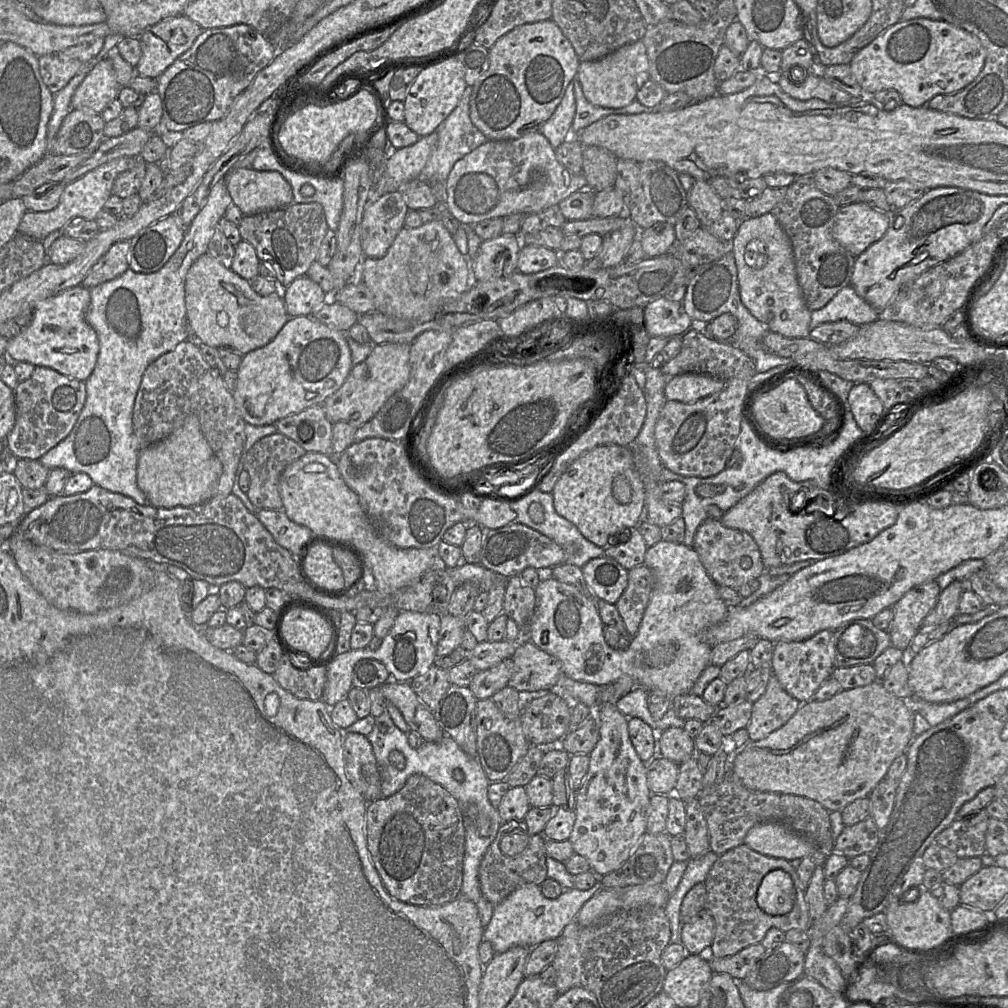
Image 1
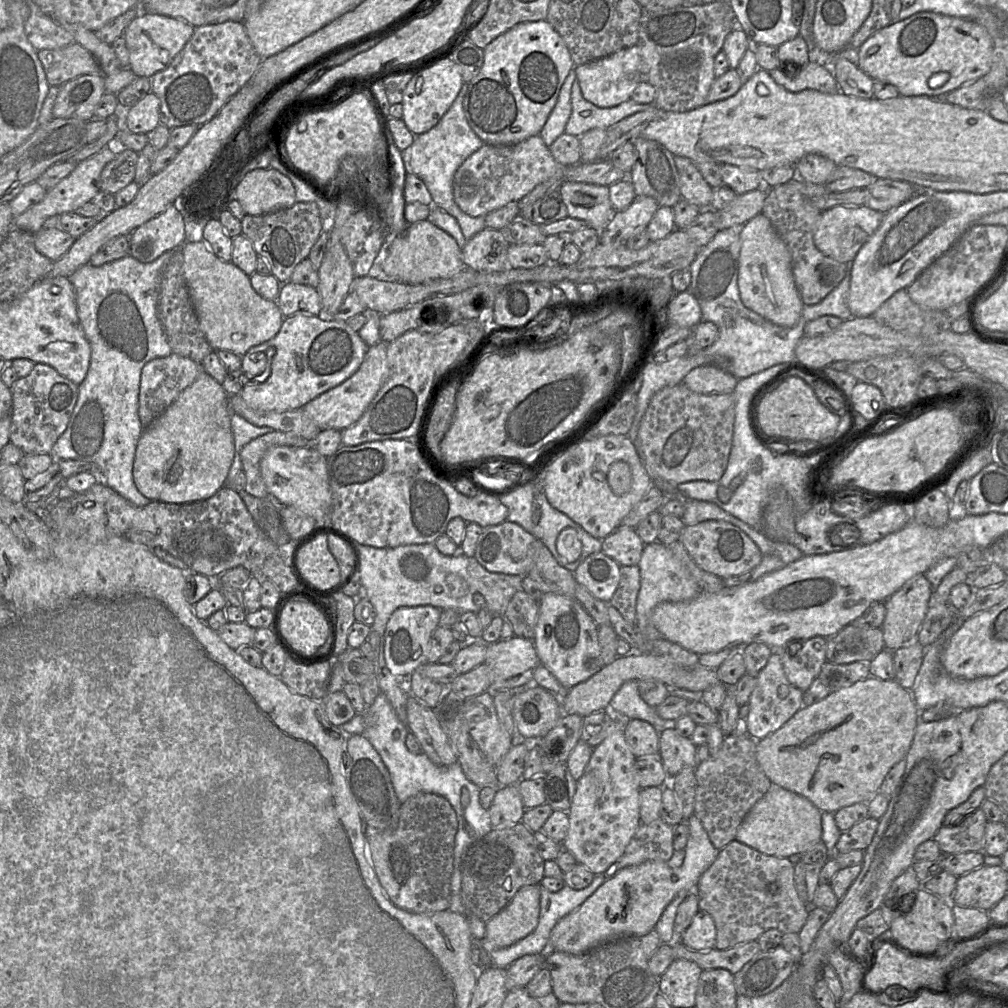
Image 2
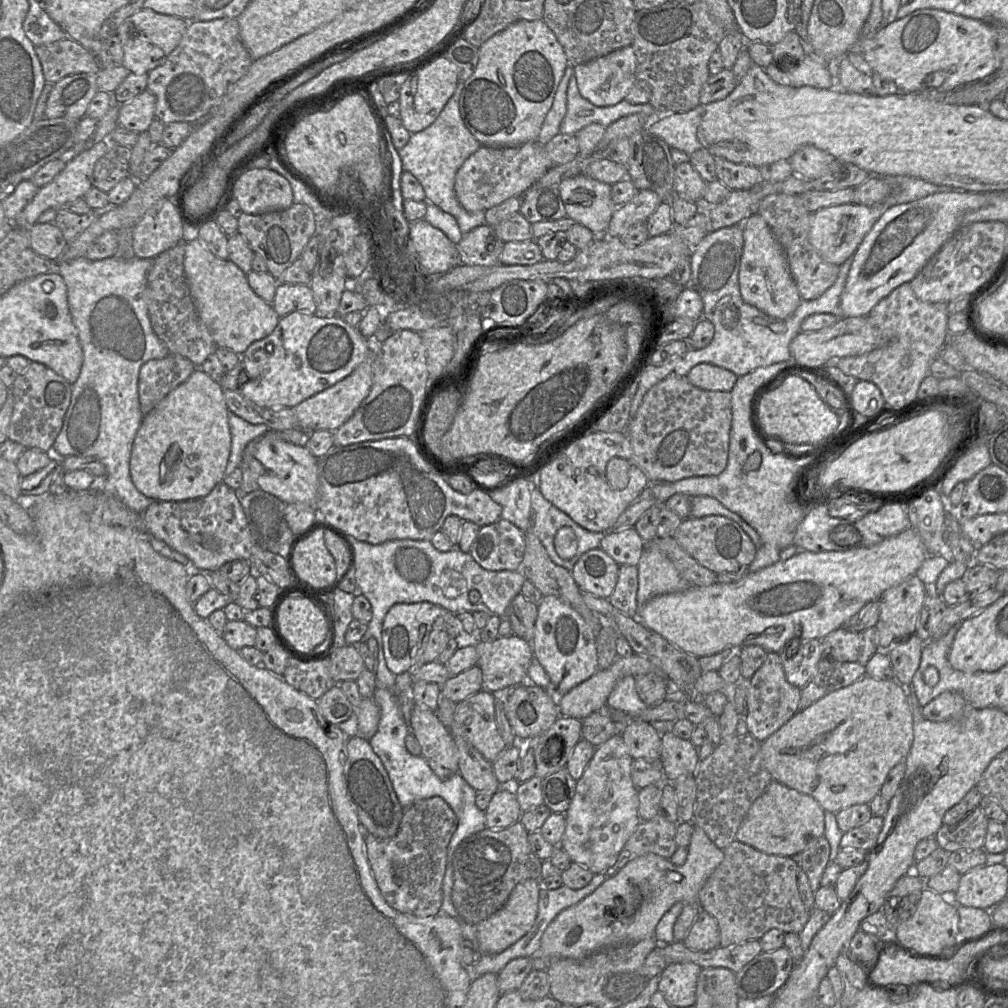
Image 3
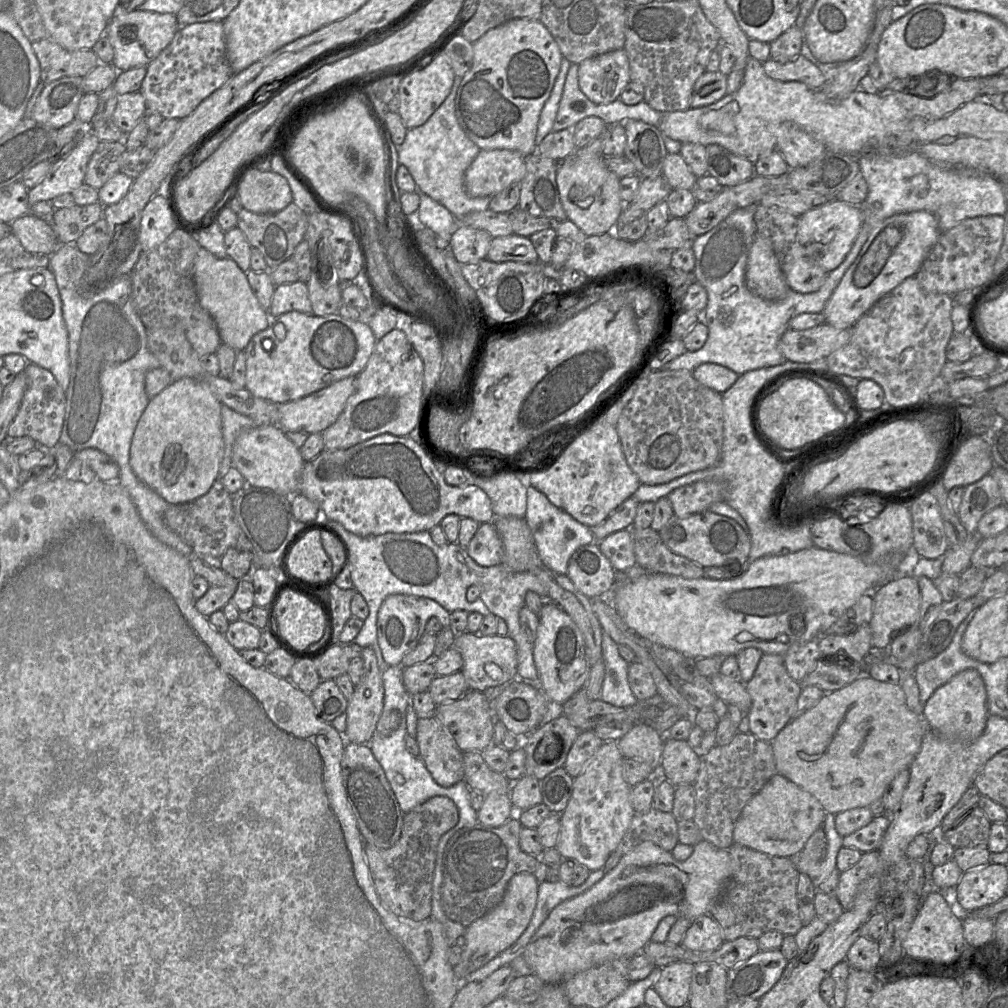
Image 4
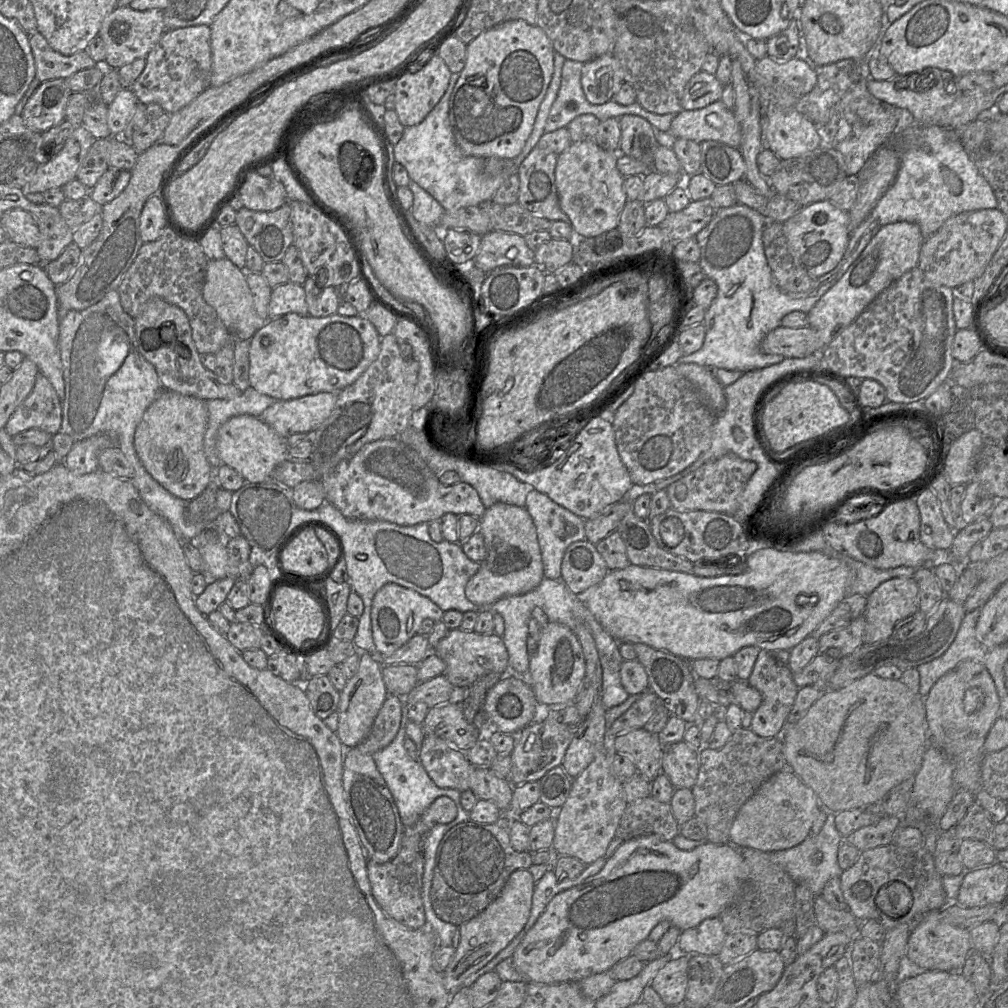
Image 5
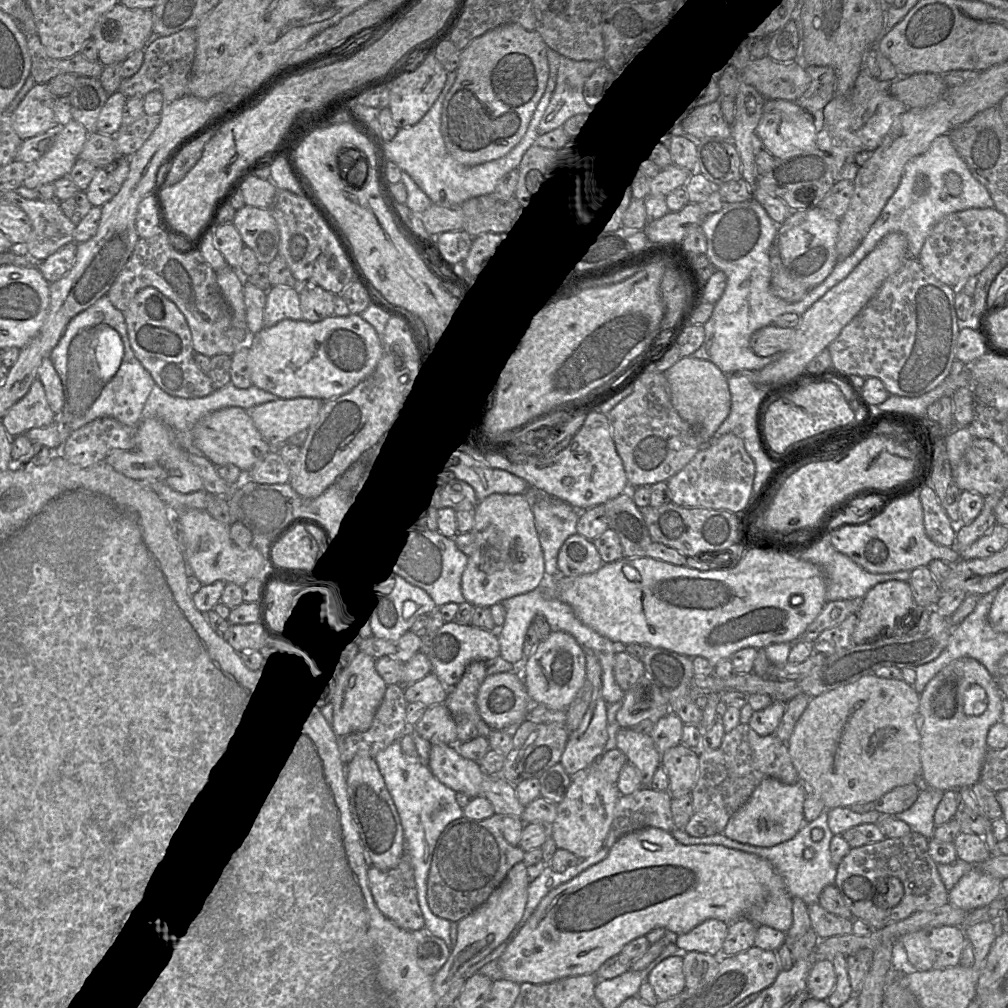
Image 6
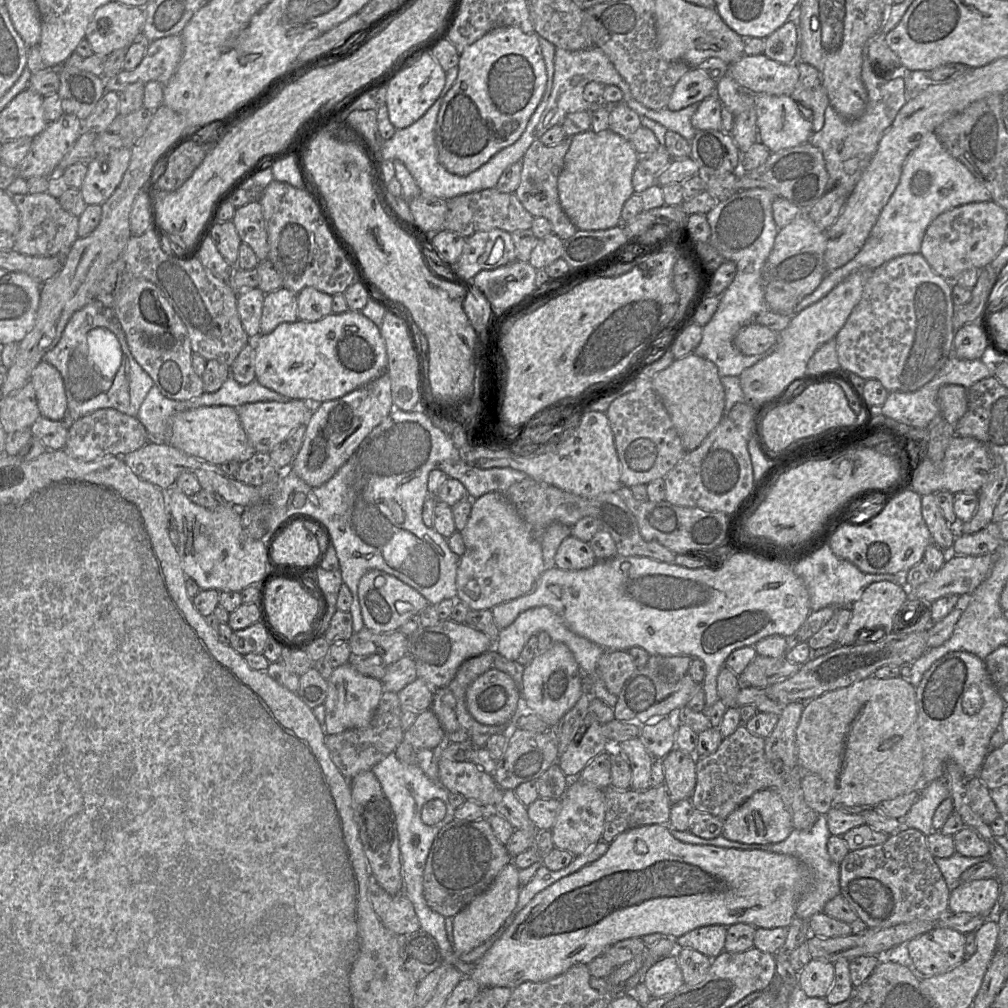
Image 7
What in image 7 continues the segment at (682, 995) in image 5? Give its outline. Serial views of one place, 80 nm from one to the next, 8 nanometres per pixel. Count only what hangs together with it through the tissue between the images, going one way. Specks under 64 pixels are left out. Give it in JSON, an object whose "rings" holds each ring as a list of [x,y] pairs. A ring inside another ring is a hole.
{"rings":[[[675,955],[657,961],[642,981],[652,998],[660,998],[677,991],[685,982]]]}

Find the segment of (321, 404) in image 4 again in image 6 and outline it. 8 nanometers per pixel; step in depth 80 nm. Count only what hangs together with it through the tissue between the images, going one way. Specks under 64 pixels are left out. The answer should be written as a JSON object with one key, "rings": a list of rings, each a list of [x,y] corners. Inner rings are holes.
{"rings":[[[279,398],[251,407],[247,413],[262,438],[277,450],[289,437],[310,427],[323,403],[317,398]]]}

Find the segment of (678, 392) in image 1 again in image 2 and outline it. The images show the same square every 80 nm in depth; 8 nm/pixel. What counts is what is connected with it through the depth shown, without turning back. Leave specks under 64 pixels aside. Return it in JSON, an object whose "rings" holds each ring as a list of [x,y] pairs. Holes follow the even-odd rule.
{"rings":[[[702,365],[693,368],[681,383],[699,394],[728,394],[733,393],[738,380],[716,366]]]}

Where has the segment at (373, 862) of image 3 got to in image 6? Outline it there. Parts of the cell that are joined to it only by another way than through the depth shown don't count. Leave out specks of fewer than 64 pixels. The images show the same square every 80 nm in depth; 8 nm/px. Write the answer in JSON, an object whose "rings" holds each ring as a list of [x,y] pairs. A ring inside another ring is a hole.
{"rings":[[[406,852],[393,869],[382,871],[370,866],[368,869],[368,886],[375,904],[386,918],[405,930],[418,931],[424,929],[424,918],[417,898],[414,868],[410,856]]]}

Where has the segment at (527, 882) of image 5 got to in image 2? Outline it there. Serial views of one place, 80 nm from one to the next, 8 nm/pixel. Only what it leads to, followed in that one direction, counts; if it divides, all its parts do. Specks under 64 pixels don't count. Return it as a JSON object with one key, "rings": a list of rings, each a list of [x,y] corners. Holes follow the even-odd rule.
{"rings":[[[540,883],[521,887],[511,901],[486,922],[486,939],[481,940],[487,952],[508,946],[531,933],[538,923]]]}

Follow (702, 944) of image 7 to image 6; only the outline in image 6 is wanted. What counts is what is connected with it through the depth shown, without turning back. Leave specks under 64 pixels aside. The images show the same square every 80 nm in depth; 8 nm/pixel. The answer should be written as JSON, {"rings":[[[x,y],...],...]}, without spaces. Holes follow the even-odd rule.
{"rings":[[[717,919],[706,920],[688,933],[675,936],[674,943],[686,952],[694,951],[720,956],[729,924]]]}

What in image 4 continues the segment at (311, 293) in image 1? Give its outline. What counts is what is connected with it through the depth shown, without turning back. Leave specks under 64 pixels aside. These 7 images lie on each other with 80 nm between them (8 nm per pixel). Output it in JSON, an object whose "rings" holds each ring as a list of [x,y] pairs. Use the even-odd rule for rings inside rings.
{"rings":[[[296,281],[277,285],[269,309],[271,318],[290,311],[313,314],[308,287],[305,282]]]}

